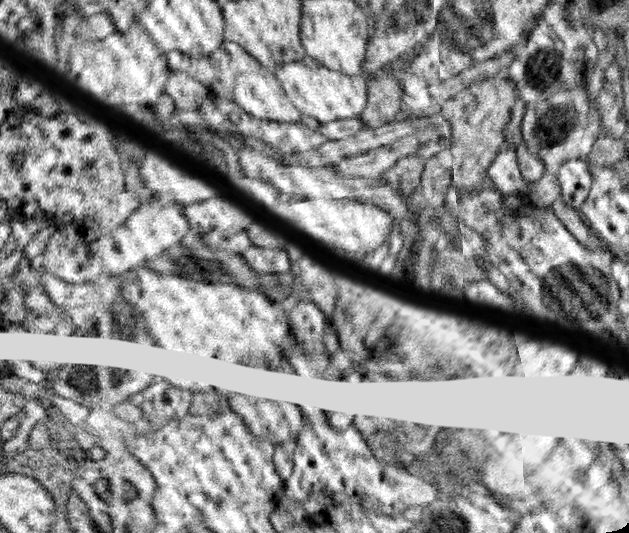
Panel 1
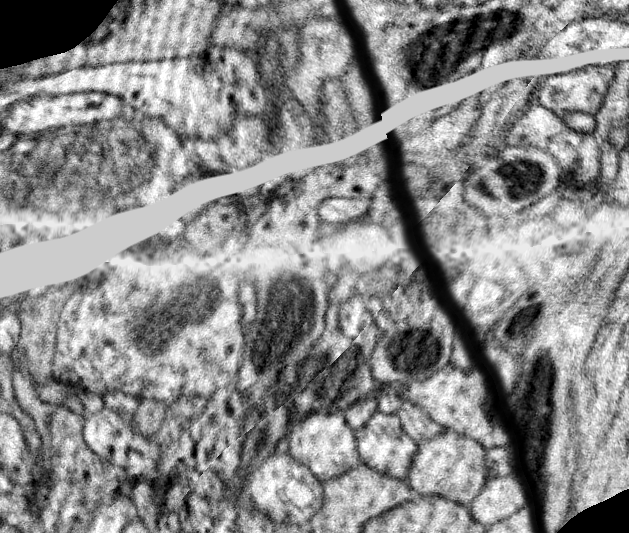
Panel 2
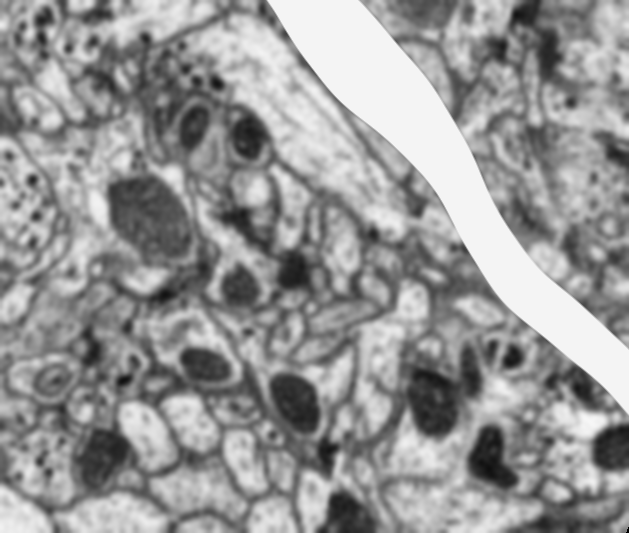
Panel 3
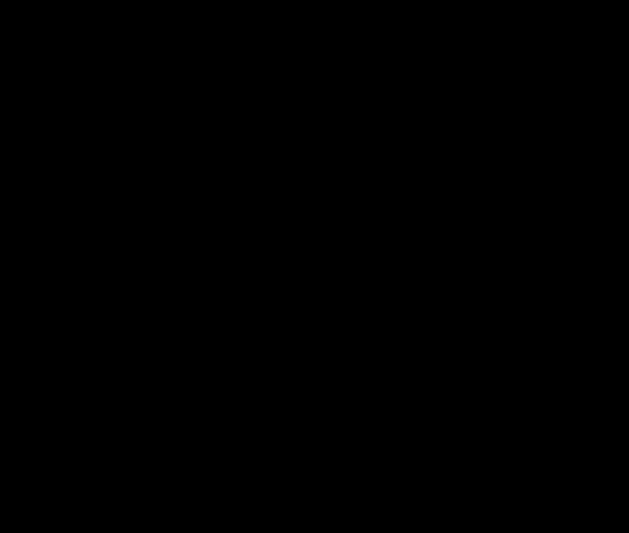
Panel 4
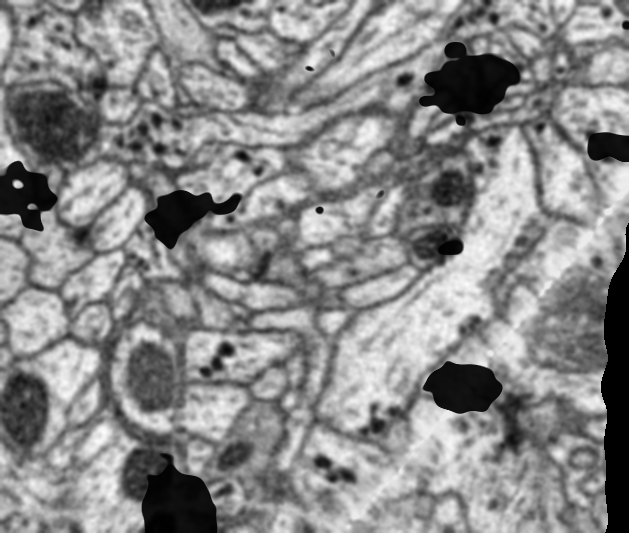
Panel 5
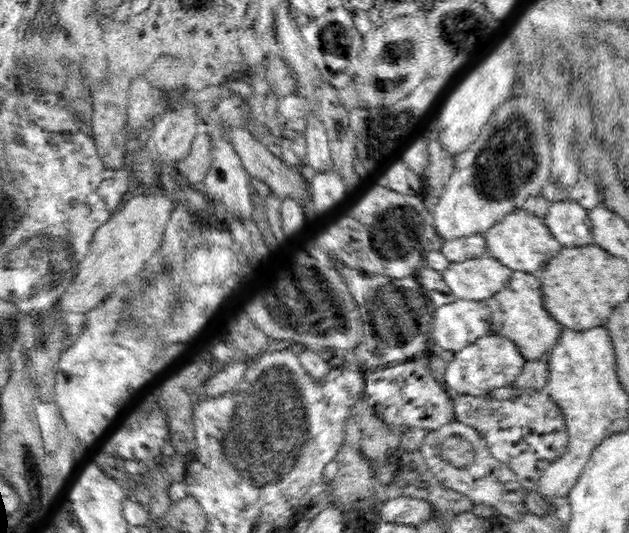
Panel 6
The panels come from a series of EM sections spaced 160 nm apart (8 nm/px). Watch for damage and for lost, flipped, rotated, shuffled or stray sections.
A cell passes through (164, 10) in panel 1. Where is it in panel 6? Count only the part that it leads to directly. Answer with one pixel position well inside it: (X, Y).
(519, 248)

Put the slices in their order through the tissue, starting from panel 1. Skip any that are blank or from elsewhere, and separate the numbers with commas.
1, 5, 3, 6, 2

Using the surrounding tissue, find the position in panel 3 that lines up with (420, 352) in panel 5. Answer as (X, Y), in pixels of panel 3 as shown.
(371, 182)

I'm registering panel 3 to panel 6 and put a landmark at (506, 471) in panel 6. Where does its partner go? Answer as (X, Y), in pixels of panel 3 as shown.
(20, 421)

